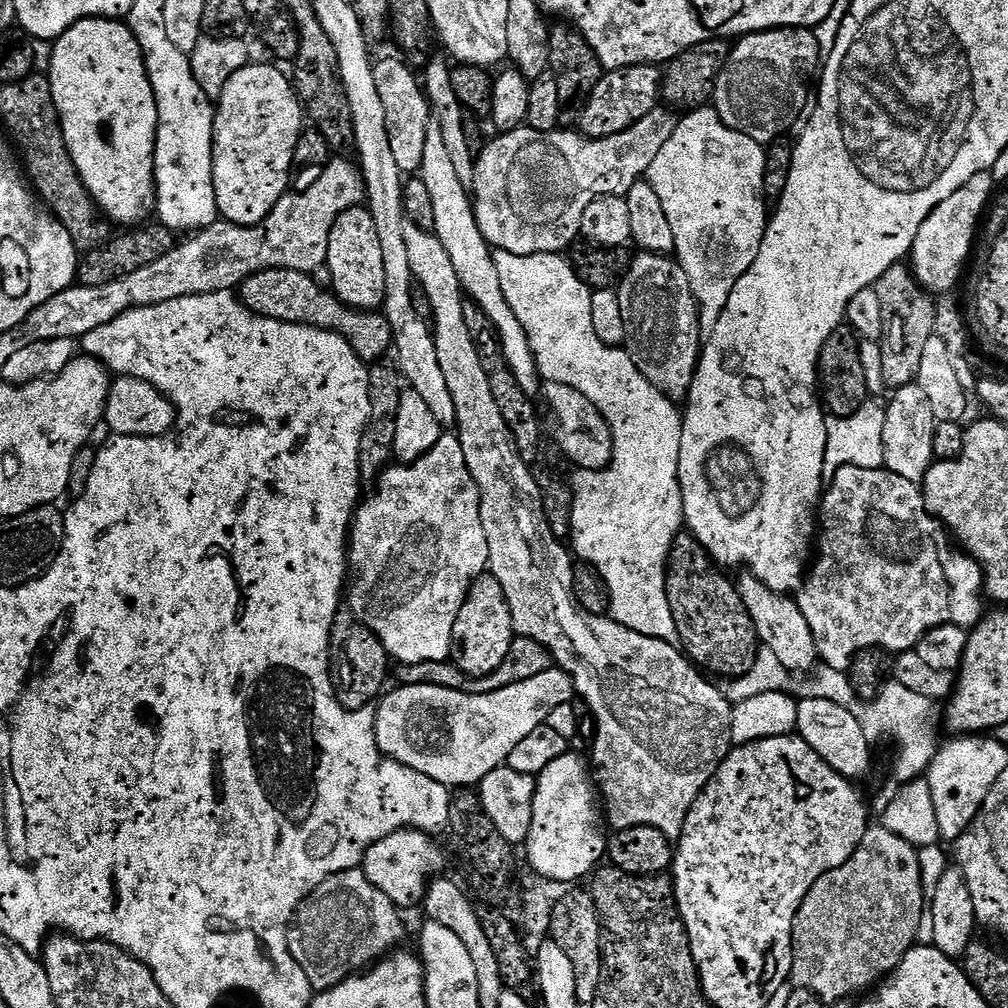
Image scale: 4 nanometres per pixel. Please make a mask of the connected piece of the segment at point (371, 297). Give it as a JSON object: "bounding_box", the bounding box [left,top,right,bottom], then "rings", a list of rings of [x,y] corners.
{"bounding_box":[326,207,385,310],"rings":[[[367,207],[347,208],[334,222],[328,242],[326,273],[332,279],[331,291],[347,308],[376,310],[383,305],[385,270],[381,256],[381,243],[374,218]]]}

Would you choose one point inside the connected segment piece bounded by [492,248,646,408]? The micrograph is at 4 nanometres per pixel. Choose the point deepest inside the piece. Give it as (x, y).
(553, 306)

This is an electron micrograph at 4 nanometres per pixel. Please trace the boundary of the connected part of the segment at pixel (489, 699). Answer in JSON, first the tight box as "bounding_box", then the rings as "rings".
{"bounding_box":[375,666,577,790],"rings":[[[557,666],[493,693],[468,694],[436,685],[406,684],[390,692],[375,709],[380,751],[387,759],[397,760],[456,790],[479,785],[486,774],[507,761],[510,750],[522,738],[547,725],[554,706],[572,704],[577,695],[571,677]]]}

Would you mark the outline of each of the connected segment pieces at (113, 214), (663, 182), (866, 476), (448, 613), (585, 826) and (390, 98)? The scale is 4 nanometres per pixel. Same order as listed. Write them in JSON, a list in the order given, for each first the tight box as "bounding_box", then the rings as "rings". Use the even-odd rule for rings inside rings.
[{"bounding_box":[46,18,159,225],"rings":[[[116,18],[79,20],[60,35],[51,48],[46,75],[52,91],[52,105],[56,107],[64,141],[84,189],[113,225],[143,225],[156,206],[155,142],[159,120],[138,38],[127,23]]]},{"bounding_box":[646,106,770,322],"rings":[[[701,106],[693,108],[687,113],[688,116],[679,121],[676,130],[670,142],[666,142],[666,146],[662,146],[662,150],[658,150],[658,158],[654,158],[654,162],[648,168],[646,180],[652,185],[652,188],[658,199],[662,202],[662,208],[665,210],[666,219],[670,222],[670,227],[674,232],[675,259],[684,268],[688,280],[692,284],[692,290],[696,294],[696,303],[699,307],[701,317],[707,318],[714,322],[722,314],[722,310],[726,306],[726,302],[730,298],[730,294],[734,290],[734,286],[738,282],[738,278],[742,278],[746,274],[746,270],[750,270],[750,266],[754,262],[754,258],[758,258],[758,250],[762,246],[762,238],[764,232],[768,229],[770,219],[770,208],[766,203],[764,194],[764,176],[768,172],[767,160],[768,153],[765,145],[756,144],[754,138],[750,138],[746,134],[742,134],[737,128],[731,128],[729,124],[725,124],[724,119],[720,117],[719,112],[712,106]]]},{"bounding_box":[794,466,984,673],"rings":[[[842,466],[831,473],[830,483],[823,489],[822,499],[818,505],[818,551],[815,553],[814,563],[811,565],[810,571],[803,577],[802,583],[794,596],[796,604],[802,610],[806,622],[810,626],[810,634],[814,638],[816,654],[822,661],[823,667],[847,673],[852,667],[852,659],[864,648],[883,648],[889,654],[911,652],[915,649],[919,640],[934,627],[943,624],[965,628],[973,627],[980,622],[984,614],[982,593],[983,572],[980,564],[969,554],[958,549],[944,525],[935,516],[929,514],[924,501],[924,493],[918,487],[917,481],[907,480],[884,468]]]},{"bounding_box":[346,435,488,665],"rings":[[[441,435],[440,441],[415,464],[400,464],[389,467],[378,486],[372,489],[374,490],[369,500],[364,498],[359,501],[350,525],[350,539],[346,545],[346,560],[350,565],[351,580],[350,591],[346,596],[347,607],[349,604],[353,614],[356,615],[353,617],[379,638],[389,657],[397,665],[447,661],[452,654],[452,635],[454,634],[454,622],[458,622],[458,610],[462,610],[462,602],[466,602],[472,583],[480,576],[485,575],[488,568],[486,530],[482,530],[482,518],[480,517],[480,491],[466,466],[466,454],[462,454],[462,442],[459,435]],[[380,560],[388,561],[380,568]]]},{"bounding_box":[526,750,606,882],"rings":[[[569,750],[562,758],[554,758],[554,762],[550,762],[550,766],[546,766],[546,770],[542,770],[536,777],[532,825],[526,849],[529,866],[537,872],[537,877],[545,880],[580,882],[606,856],[606,828],[598,807],[594,780],[585,757],[583,760],[575,756],[574,752]]]},{"bounding_box":[372,59,430,174],"rings":[[[403,59],[384,60],[375,65],[372,77],[378,86],[378,98],[382,100],[382,107],[386,110],[386,130],[390,136],[390,151],[394,154],[394,162],[400,167],[401,173],[416,174],[420,171],[422,154],[426,146],[426,138],[430,127],[430,109],[421,85],[414,77],[413,69]]]}]

